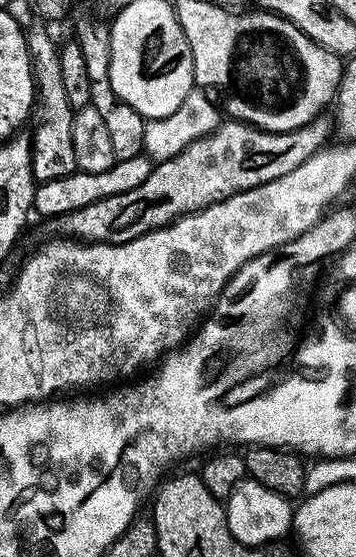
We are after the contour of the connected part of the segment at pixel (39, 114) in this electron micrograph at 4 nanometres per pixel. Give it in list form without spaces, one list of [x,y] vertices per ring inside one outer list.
[[[41,25],[28,26],[25,34],[27,47],[29,48],[29,58],[33,64],[33,80],[37,87],[37,100],[35,108],[31,114],[31,171],[34,182],[50,181],[51,179],[63,179],[67,175],[78,172],[75,163],[75,143],[73,142],[73,114],[75,110],[69,105],[66,88],[63,87],[62,68],[60,66],[60,55],[58,53],[58,42],[53,42],[53,37]]]

